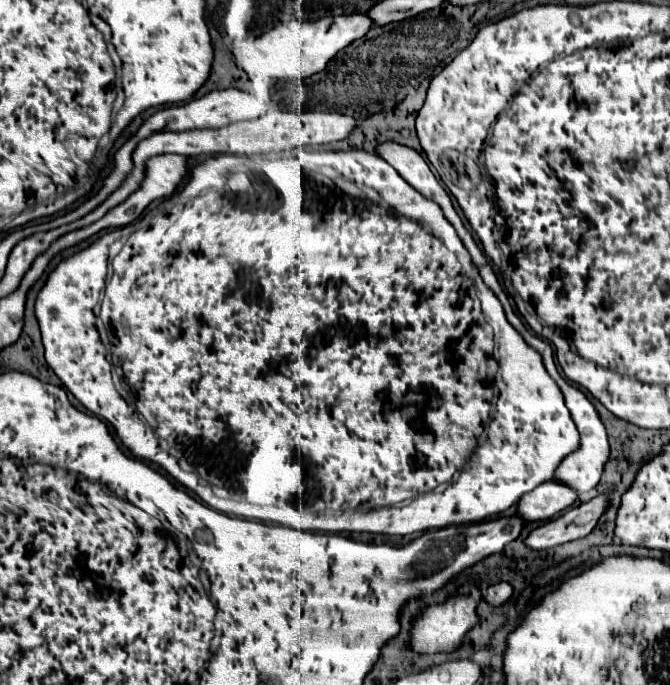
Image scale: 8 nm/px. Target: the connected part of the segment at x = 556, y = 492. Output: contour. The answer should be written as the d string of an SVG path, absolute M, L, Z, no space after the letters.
M556 481L542 483L536 487L536 491L530 491L520 499L516 515L520 515L526 523L536 523L536 521L548 521L554 515L566 511L568 507L574 505L576 493Z

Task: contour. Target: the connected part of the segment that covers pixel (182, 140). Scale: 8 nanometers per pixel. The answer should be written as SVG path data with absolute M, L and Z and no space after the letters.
M268 111L266 115L258 117L258 119L250 119L250 121L240 121L240 123L230 123L228 127L220 127L220 129L192 129L192 131L182 131L182 133L170 133L170 131L164 131L164 133L156 133L156 135L150 135L148 139L142 139L134 153L132 153L132 161L134 161L134 169L128 173L128 177L124 179L124 183L104 201L100 203L94 211L90 211L88 215L64 225L64 227L58 227L58 229L52 229L52 231L44 231L44 233L34 233L28 237L28 267L32 265L32 259L36 255L40 255L44 249L48 249L48 245L58 239L60 235L68 233L68 231L74 231L74 229L80 229L84 225L90 225L94 221L98 221L100 217L104 217L112 207L120 205L132 191L136 191L136 187L140 187L140 181L144 177L144 167L146 167L146 161L154 155L164 155L164 153L176 153L176 155L214 155L214 153L234 153L234 155L252 155L252 153L276 153L276 151L286 151L286 149L294 149L294 147L300 147L304 143L310 143L310 127L306 125L304 117L292 113L292 111Z

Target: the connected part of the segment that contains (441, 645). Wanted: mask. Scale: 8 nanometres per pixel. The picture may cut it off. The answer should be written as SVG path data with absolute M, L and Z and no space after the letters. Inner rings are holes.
M450 597L442 605L424 609L424 613L414 621L410 649L416 653L450 653L462 643L462 637L476 625L476 621L476 603L472 597Z

